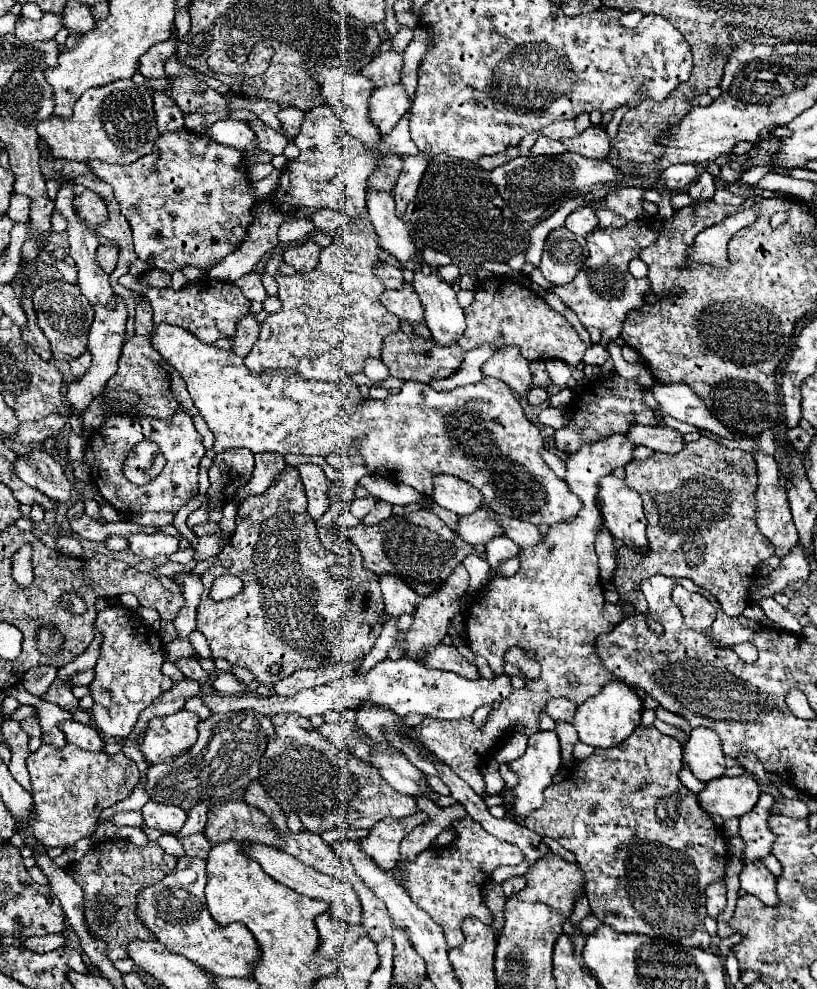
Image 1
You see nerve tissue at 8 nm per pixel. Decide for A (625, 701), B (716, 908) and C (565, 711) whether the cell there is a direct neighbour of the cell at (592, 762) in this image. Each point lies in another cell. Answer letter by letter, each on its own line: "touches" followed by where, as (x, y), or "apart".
A: touches (618, 743)
B: touches (705, 894)
C: apart

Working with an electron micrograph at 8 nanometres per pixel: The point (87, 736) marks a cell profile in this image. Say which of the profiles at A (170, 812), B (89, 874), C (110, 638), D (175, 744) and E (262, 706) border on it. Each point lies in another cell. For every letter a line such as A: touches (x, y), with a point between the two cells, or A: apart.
A: apart
B: apart
C: touches (97, 729)
D: apart
E: apart

